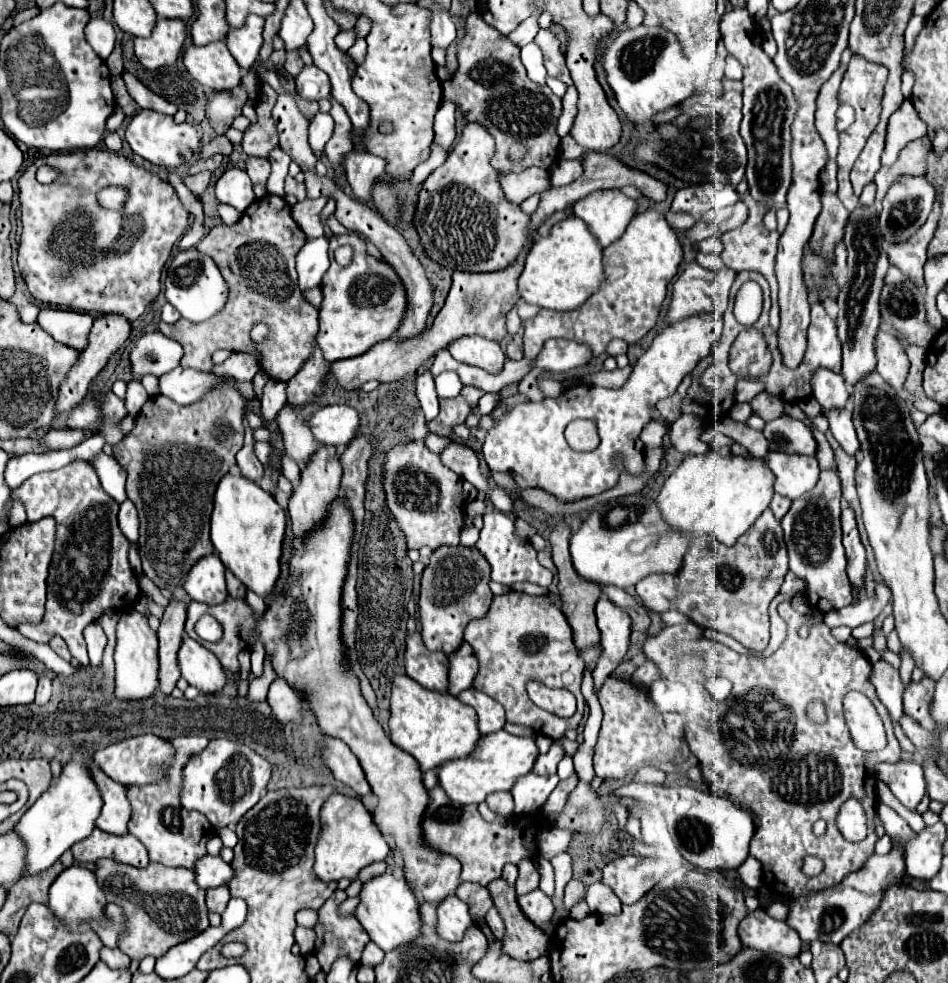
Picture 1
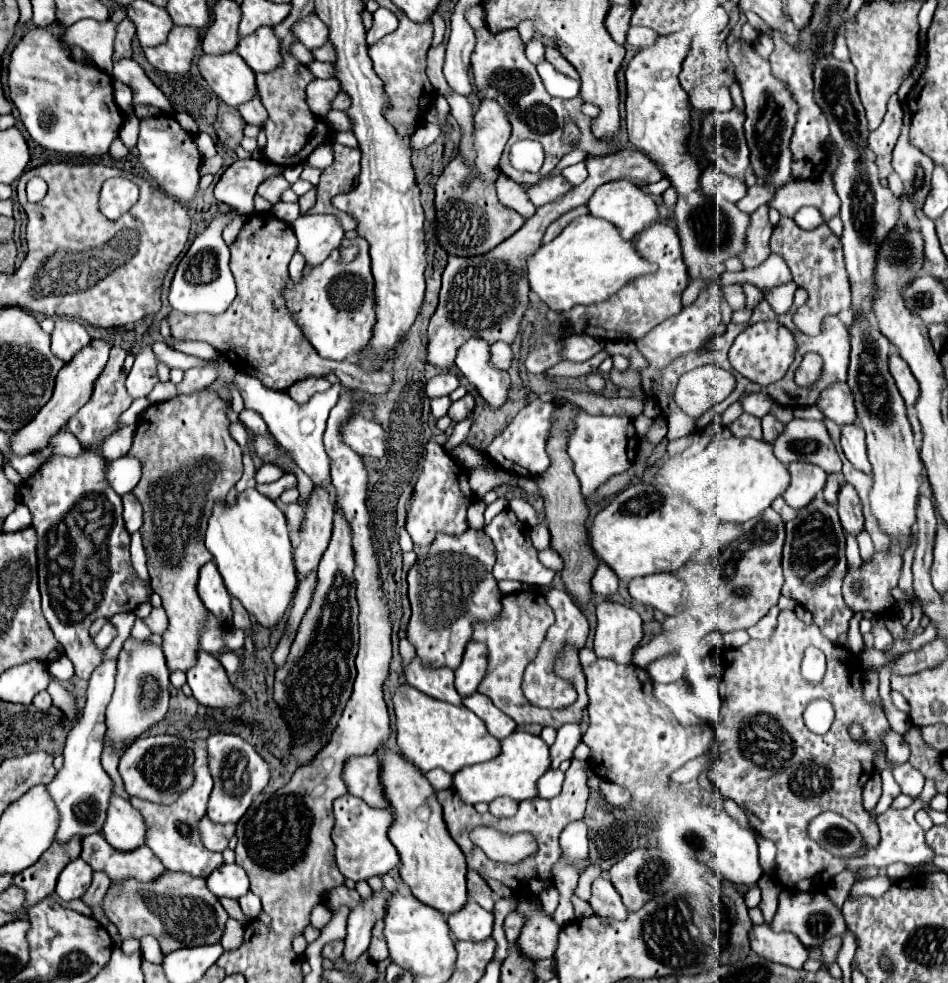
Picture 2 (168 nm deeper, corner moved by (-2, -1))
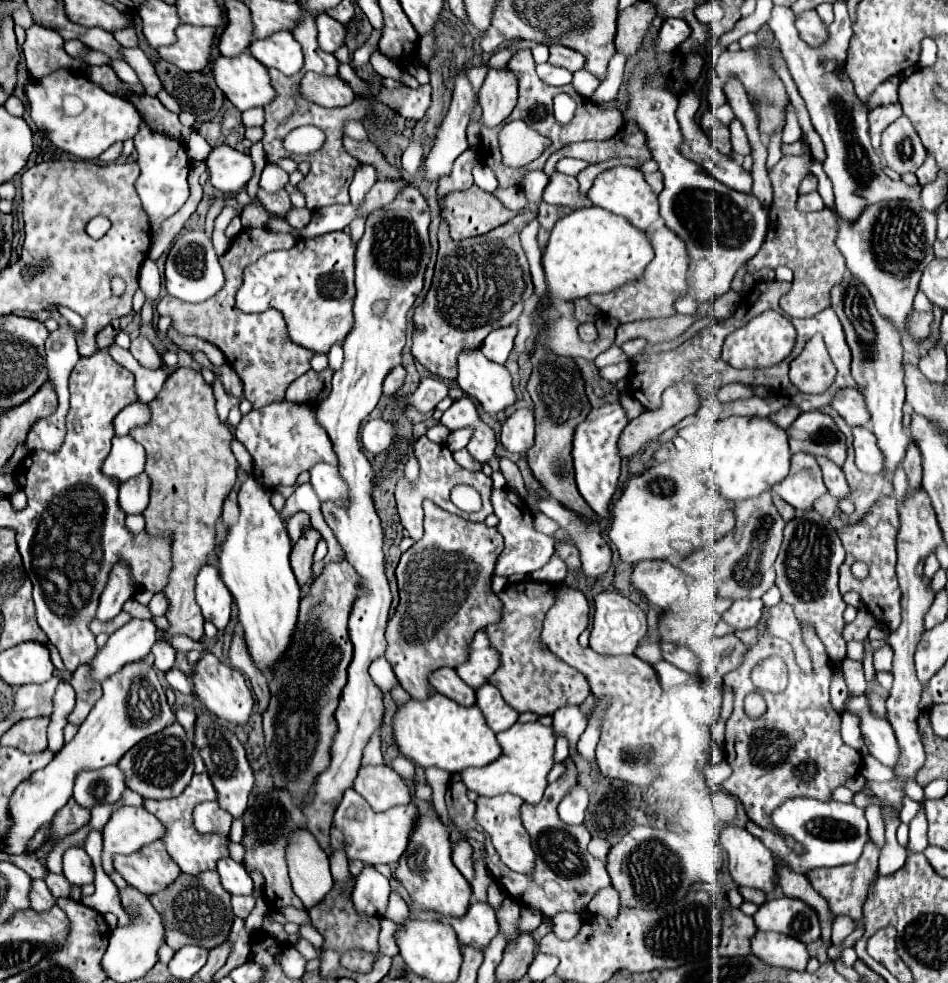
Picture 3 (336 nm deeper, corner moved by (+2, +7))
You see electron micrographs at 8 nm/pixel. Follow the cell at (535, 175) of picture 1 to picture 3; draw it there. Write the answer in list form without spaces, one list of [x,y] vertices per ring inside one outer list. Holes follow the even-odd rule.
[[[554,172],[550,176],[550,182],[544,190],[544,200],[548,204],[568,206],[568,208],[574,208],[574,210],[584,208],[586,200],[588,200],[588,206],[592,206],[590,198],[586,198],[578,192],[578,180],[574,176],[566,176],[566,174],[560,174],[560,172]]]

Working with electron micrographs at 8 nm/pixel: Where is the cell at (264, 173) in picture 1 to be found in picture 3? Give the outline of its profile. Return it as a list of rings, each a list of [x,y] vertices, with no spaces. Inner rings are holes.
[[[258,190],[258,200],[262,202],[262,206],[268,212],[272,212],[276,216],[286,216],[290,212],[290,208],[292,208],[292,202],[290,202],[290,198],[288,198],[286,192],[276,192],[276,194],[268,196],[268,194],[264,194],[264,192]]]

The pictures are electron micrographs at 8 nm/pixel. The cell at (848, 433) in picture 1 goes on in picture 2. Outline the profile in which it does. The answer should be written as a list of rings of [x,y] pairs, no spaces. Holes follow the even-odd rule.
[[[846,424],[842,426],[842,452],[844,456],[862,472],[870,474],[870,462],[866,458],[866,442],[864,442],[864,430],[860,424]]]

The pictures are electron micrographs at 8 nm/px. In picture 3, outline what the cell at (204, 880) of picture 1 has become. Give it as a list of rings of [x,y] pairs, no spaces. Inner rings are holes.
[[[224,858],[218,864],[218,874],[222,878],[222,886],[230,892],[230,894],[240,894],[240,896],[248,896],[254,890],[252,878],[248,876],[244,864],[234,862],[232,858]]]

